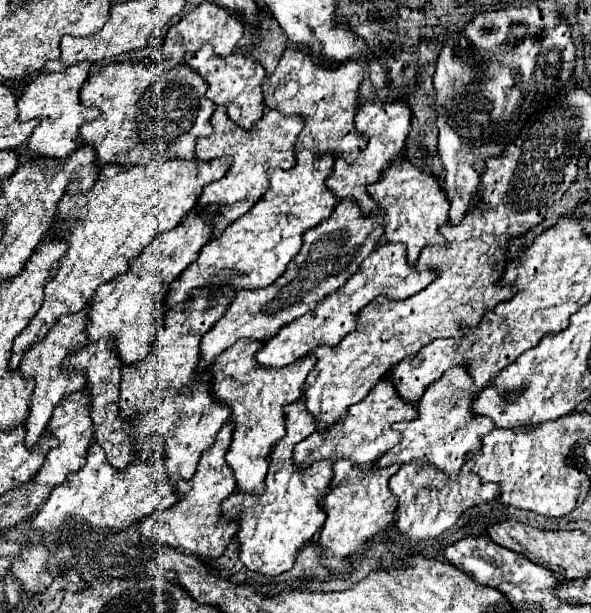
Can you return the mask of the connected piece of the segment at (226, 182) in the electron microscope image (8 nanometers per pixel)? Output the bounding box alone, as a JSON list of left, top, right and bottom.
[194,106,304,234]

